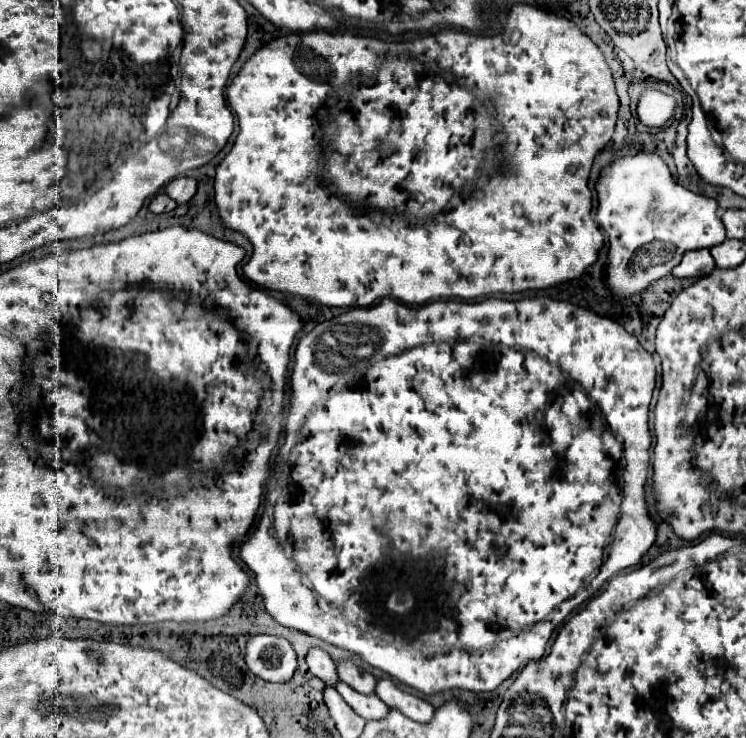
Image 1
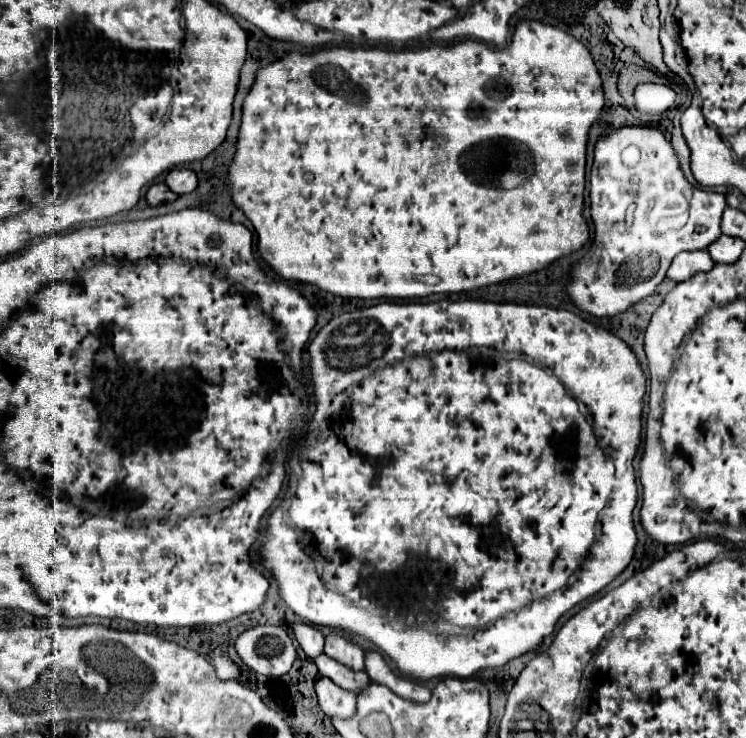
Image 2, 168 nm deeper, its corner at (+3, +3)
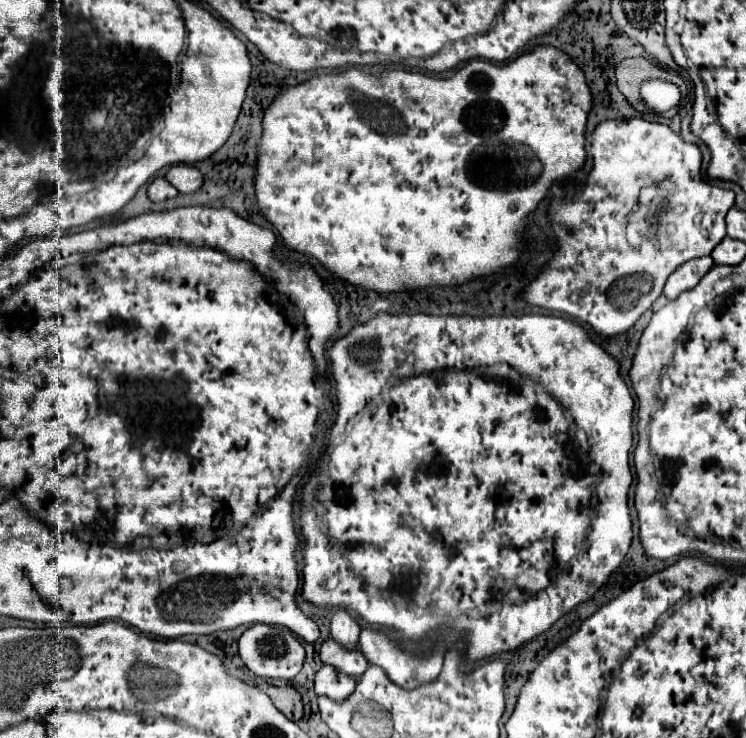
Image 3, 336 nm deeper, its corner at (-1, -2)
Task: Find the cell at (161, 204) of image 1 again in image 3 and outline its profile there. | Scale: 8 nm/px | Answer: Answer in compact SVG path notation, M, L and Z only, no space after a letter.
M156 178L152 180L152 184L148 186L148 198L152 202L160 202L160 200L166 200L166 198L172 198L176 196L176 188L172 184L168 184L168 180L164 178Z

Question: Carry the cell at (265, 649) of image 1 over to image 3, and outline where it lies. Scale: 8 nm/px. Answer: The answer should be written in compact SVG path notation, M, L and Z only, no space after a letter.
M254 624L250 626L238 640L240 646L240 658L242 662L260 678L294 678L304 664L306 652L302 642L286 628L268 626L268 624Z

